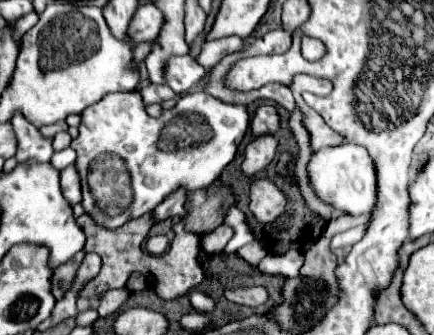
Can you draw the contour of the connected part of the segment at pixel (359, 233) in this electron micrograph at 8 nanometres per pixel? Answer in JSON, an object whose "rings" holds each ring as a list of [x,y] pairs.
{"rings":[[[362,224],[362,226],[356,226],[356,228],[348,230],[348,232],[335,235],[330,243],[331,250],[335,251],[338,247],[354,246],[358,240],[362,240],[366,228],[368,228],[368,224]]]}

